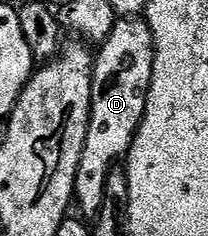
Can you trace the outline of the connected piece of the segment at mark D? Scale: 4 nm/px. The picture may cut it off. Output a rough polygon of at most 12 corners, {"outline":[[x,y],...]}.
{"outline":[[116,19],[91,69],[91,117],[75,175],[87,218],[145,114],[155,39]]}

